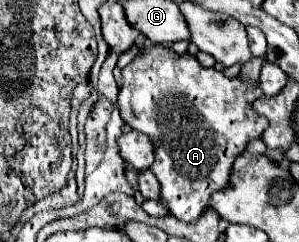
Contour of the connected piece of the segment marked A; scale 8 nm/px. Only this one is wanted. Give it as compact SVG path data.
M146 46L134 60L122 70L122 88L118 94L118 110L122 120L142 132L154 142L156 160L150 166L162 186L162 200L168 202L170 214L178 220L194 222L210 206L210 196L228 184L230 168L234 158L244 152L246 144L268 128L268 120L254 112L252 104L260 98L260 86L240 80L238 76L228 78L216 68L204 68L196 56L176 54L164 46Z

